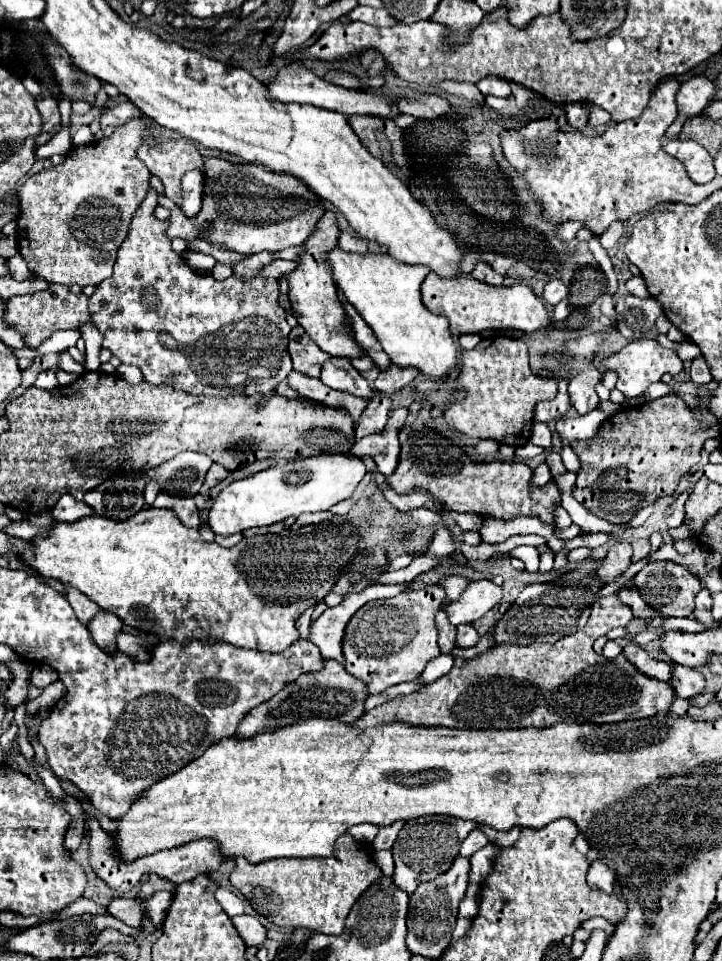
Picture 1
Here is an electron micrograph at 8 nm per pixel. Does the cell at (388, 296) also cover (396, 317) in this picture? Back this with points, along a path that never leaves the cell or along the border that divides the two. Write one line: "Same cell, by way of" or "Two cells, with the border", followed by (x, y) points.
Same cell, by way of (393, 306)

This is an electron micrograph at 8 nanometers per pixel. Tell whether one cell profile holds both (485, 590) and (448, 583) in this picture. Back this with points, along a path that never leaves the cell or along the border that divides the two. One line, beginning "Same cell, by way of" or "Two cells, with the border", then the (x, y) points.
Two cells, with the border (445, 605), (449, 604), (451, 601), (456, 601), (458, 599), (458, 596), (461, 596), (463, 594), (463, 591), (465, 591), (470, 581)

